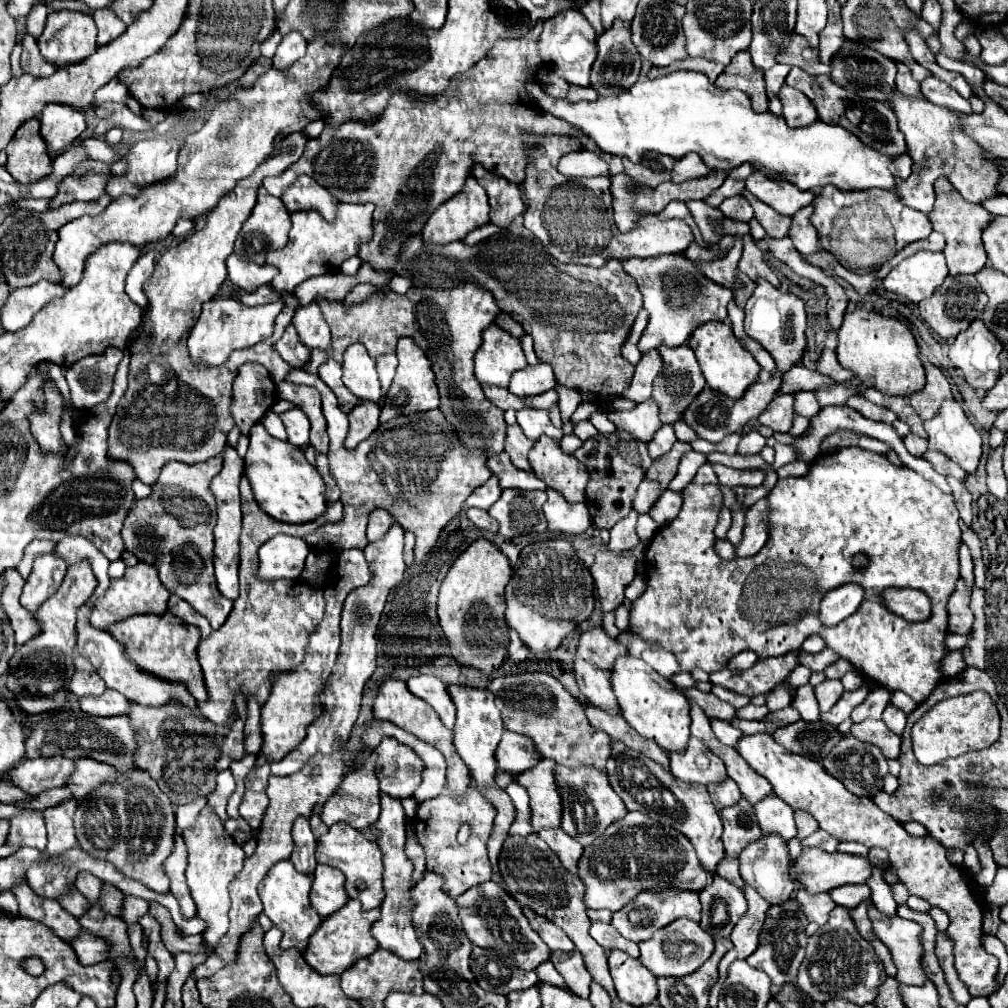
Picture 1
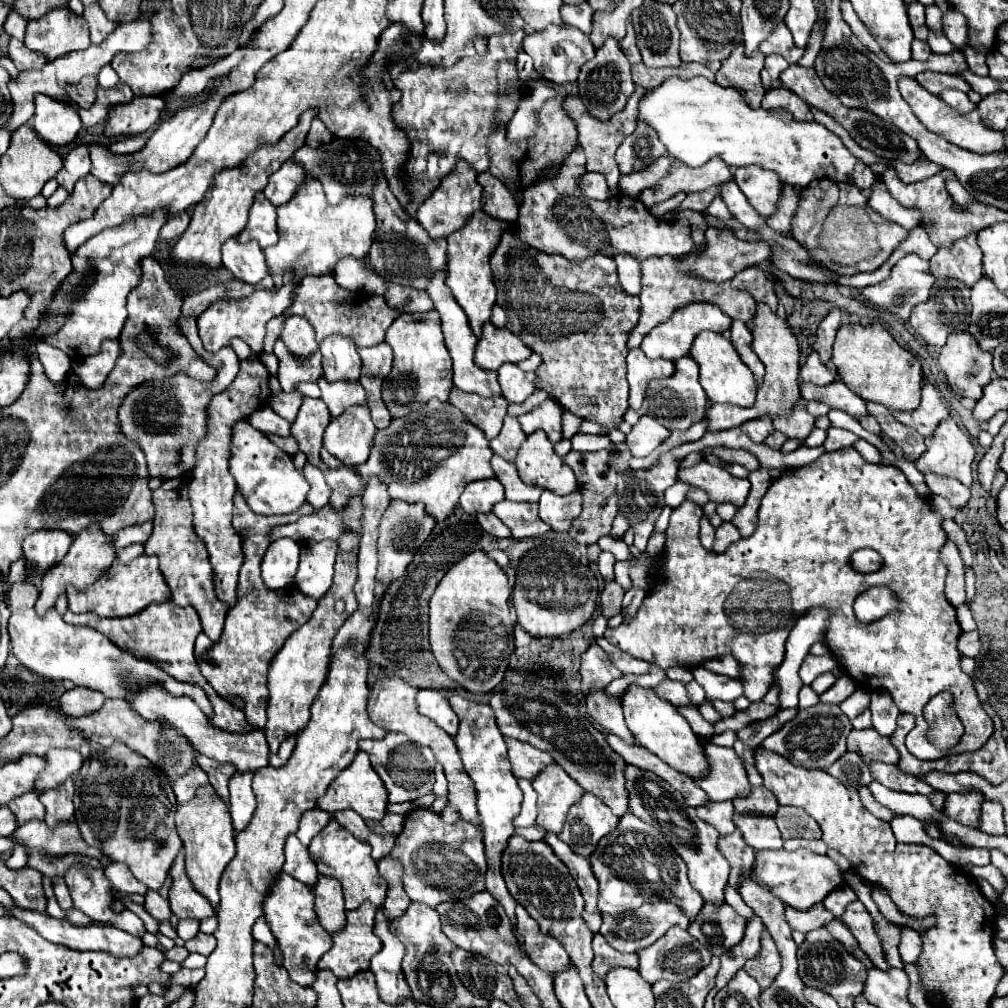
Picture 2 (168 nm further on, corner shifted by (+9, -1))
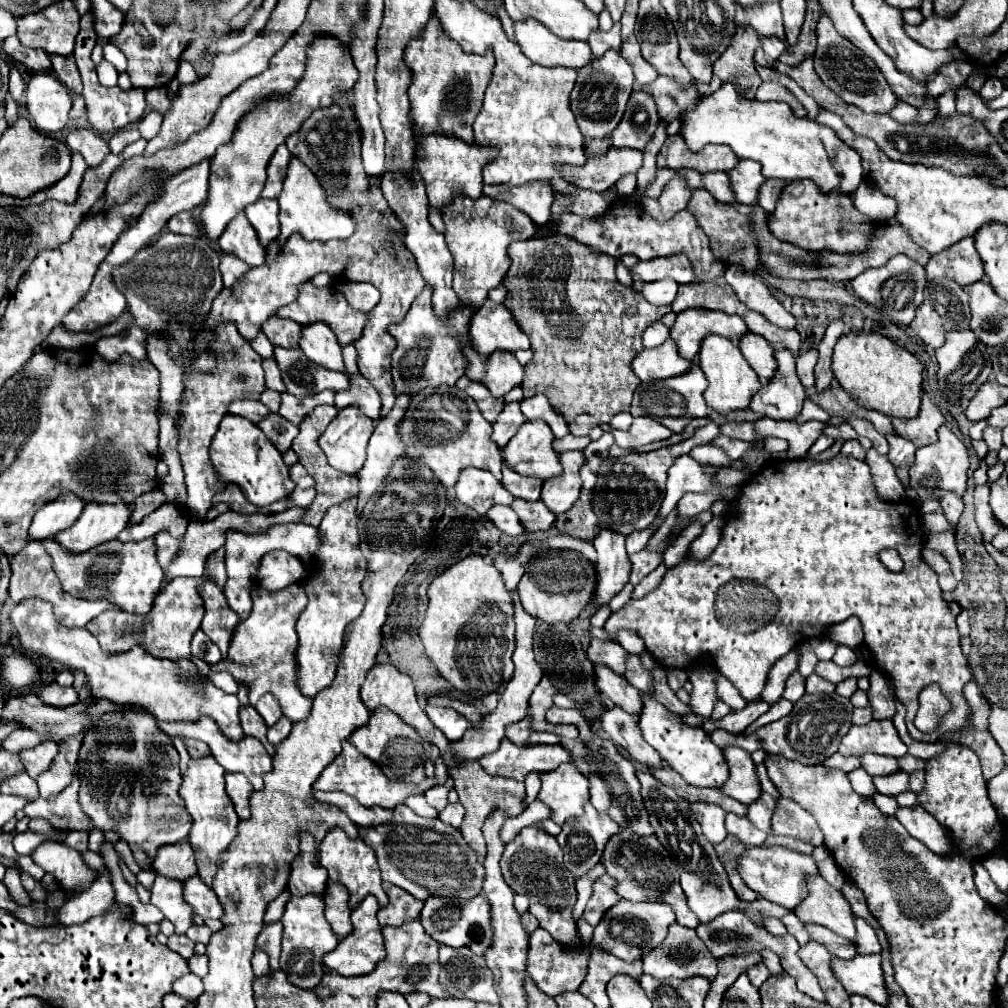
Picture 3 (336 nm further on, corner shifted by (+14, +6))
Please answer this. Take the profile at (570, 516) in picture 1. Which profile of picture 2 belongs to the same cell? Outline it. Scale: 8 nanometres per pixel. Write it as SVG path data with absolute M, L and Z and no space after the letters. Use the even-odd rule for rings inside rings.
M575 490L569 496L557 496L543 492L539 500L541 520L547 522L555 532L567 532L571 522L581 514L581 492Z

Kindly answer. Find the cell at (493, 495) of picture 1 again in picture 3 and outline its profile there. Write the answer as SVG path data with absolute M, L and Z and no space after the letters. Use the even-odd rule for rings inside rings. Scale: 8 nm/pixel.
M464 469L454 489L458 501L472 507L480 515L484 515L492 505L510 505L514 501L502 483L484 469Z

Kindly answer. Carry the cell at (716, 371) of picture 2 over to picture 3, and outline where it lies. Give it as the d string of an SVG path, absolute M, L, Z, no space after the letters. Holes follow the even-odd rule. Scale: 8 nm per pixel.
M708 335L708 339L702 341L700 355L698 355L698 365L702 367L706 379L708 379L708 389L704 391L704 399L708 407L712 407L718 413L728 413L734 409L748 409L752 395L760 389L758 375L754 369L748 365L748 361L742 357L738 345L730 339L724 339L720 335Z

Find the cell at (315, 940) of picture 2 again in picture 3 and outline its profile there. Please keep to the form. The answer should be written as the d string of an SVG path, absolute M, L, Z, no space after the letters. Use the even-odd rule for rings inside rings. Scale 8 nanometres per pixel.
M318 895L290 897L284 907L284 915L280 923L284 925L280 969L288 975L290 983L302 989L314 989L322 977L322 955L338 945L338 937L332 933L328 921L324 919L322 899Z

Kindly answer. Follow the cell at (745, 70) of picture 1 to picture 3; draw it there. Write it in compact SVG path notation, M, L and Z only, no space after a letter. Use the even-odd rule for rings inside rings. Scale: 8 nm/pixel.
M738 27L730 47L714 63L714 75L722 81L730 81L740 89L740 95L754 99L762 79L754 67L754 51L760 45L760 37L752 27Z

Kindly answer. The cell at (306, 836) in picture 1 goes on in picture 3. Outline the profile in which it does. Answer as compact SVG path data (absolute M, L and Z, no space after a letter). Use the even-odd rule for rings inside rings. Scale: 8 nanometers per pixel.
M300 831L300 853L292 861L288 891L292 895L322 895L328 881L328 871L318 865L318 843L308 831Z

